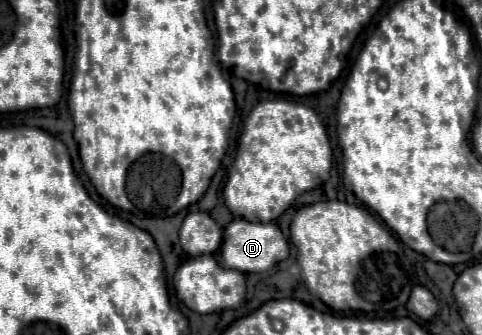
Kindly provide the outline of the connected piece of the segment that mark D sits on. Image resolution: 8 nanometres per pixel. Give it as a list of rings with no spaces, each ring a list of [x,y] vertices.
[[[244,218],[232,220],[224,228],[224,242],[215,253],[215,259],[224,268],[234,268],[240,272],[266,272],[272,268],[276,262],[288,258],[288,242],[282,236],[280,228],[274,222],[260,224],[260,222],[248,222]]]

